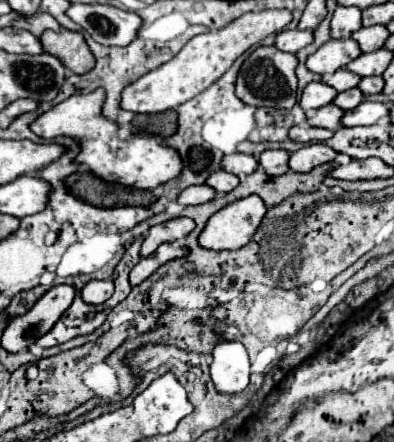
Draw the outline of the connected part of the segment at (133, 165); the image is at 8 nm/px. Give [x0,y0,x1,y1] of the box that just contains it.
[29,89,183,189]

